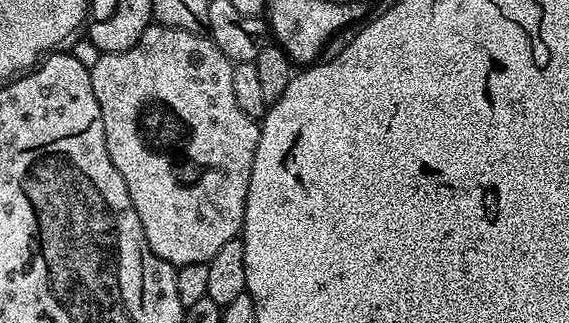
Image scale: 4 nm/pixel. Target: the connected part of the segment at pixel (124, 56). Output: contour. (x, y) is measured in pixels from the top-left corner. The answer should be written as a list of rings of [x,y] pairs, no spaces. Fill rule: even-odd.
[[[154,24],[139,36],[139,44],[135,48],[127,48],[127,52],[118,54],[101,54],[89,66],[91,88],[95,92],[95,100],[99,100],[99,108],[103,112],[103,132],[107,140],[107,152],[111,156],[111,164],[119,168],[119,176],[123,176],[123,184],[127,184],[127,192],[131,196],[131,204],[135,212],[139,212],[139,220],[143,224],[143,232],[151,252],[172,266],[186,266],[187,264],[208,264],[232,238],[238,237],[241,225],[245,219],[245,205],[247,204],[247,188],[251,184],[251,164],[255,164],[255,148],[259,144],[261,127],[258,119],[247,116],[243,108],[239,108],[235,101],[235,88],[231,85],[231,72],[234,63],[223,56],[221,49],[205,34],[192,34],[179,28],[171,28]]]

